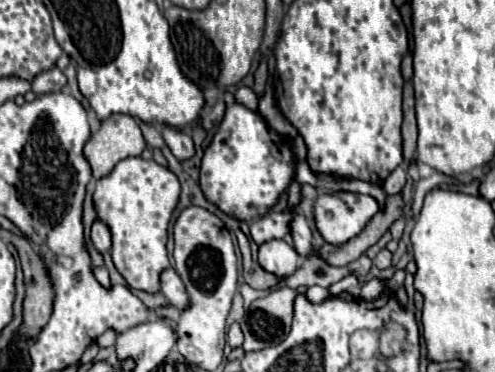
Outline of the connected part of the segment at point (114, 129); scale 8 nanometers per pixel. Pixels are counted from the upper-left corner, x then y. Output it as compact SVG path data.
M111 115L89 139L85 155L93 169L93 177L103 179L121 159L141 155L143 149L145 139L137 121L131 115Z

